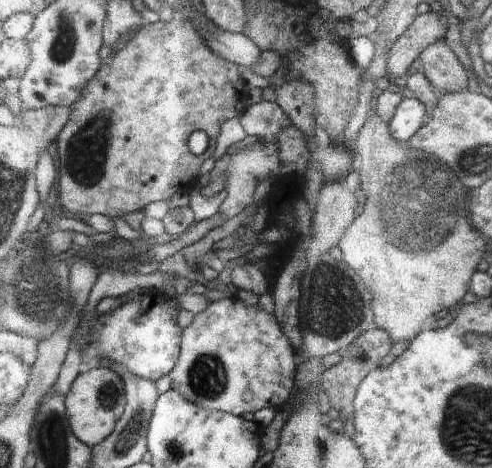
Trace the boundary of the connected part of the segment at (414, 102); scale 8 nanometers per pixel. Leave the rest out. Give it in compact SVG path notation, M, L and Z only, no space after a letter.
M413 95L410 98L403 97L389 121L394 139L406 144L421 129L424 117L426 107L416 97Z

